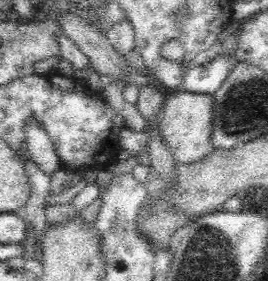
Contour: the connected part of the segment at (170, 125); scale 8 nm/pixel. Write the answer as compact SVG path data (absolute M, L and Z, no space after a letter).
M186 91L166 93L157 132L159 132L163 143L171 150L171 156L175 162L179 162L180 165L192 164L207 155L212 121L213 95L194 94Z

